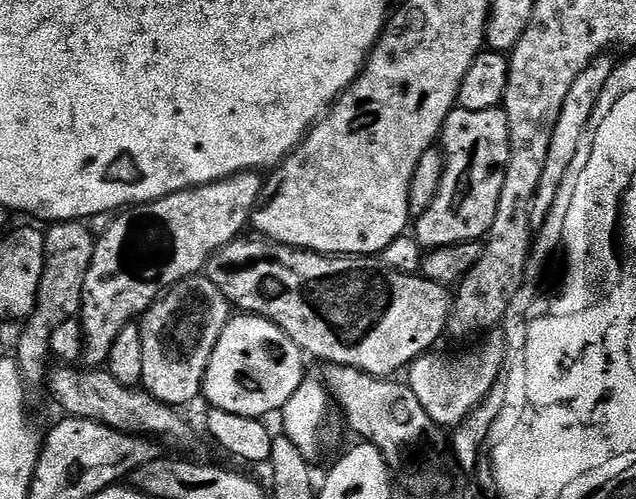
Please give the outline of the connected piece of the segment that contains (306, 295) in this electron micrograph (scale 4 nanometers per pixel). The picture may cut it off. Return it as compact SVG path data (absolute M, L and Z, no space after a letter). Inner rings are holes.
M241 234L236 240L230 241L226 246L219 248L210 259L206 275L222 294L226 294L228 303L233 309L250 316L261 316L264 320L274 322L289 338L292 339L305 357L316 360L324 360L328 364L340 364L343 368L357 368L371 376L395 377L403 373L408 365L426 352L433 351L440 340L440 335L448 332L448 319L452 313L453 293L447 287L433 280L428 280L422 274L410 274L396 272L383 259L375 256L325 256L323 252L310 252L298 248L287 248L285 244L279 244L259 234Z

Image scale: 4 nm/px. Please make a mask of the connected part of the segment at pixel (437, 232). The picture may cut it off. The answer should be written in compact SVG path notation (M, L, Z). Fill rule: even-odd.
M503 107L490 110L453 108L444 123L442 151L444 173L442 186L438 186L438 198L434 198L426 214L414 220L414 237L424 250L465 244L471 240L483 241L487 237L494 214L498 214L498 198L510 162L510 126Z

